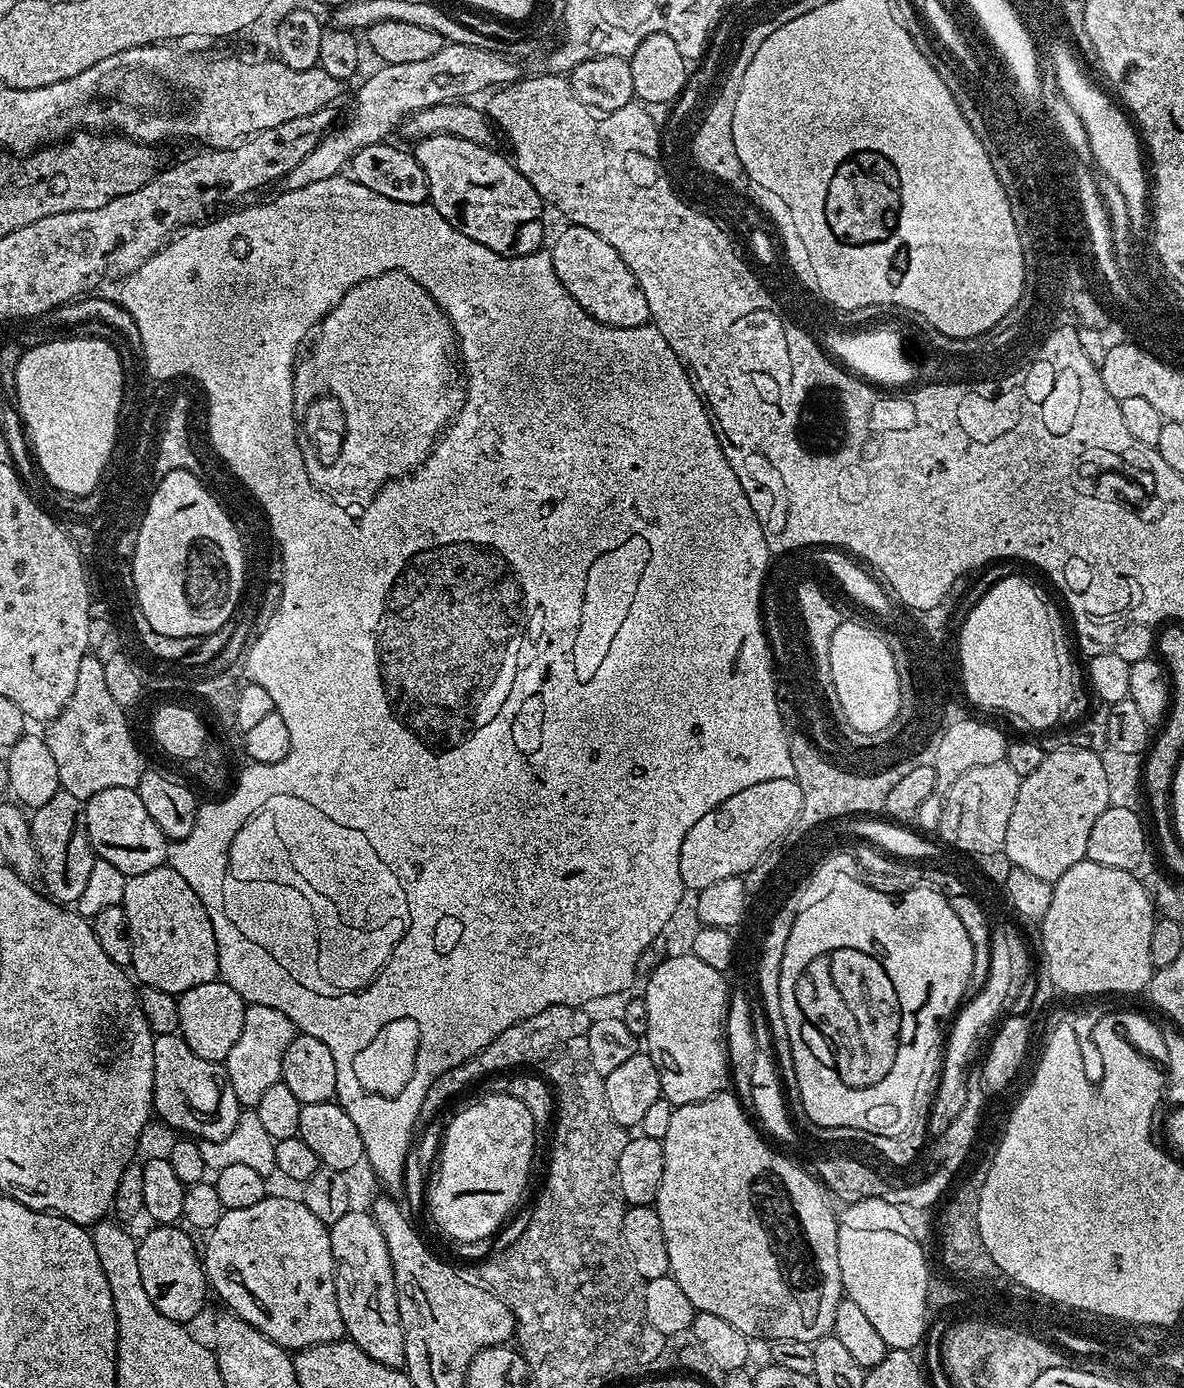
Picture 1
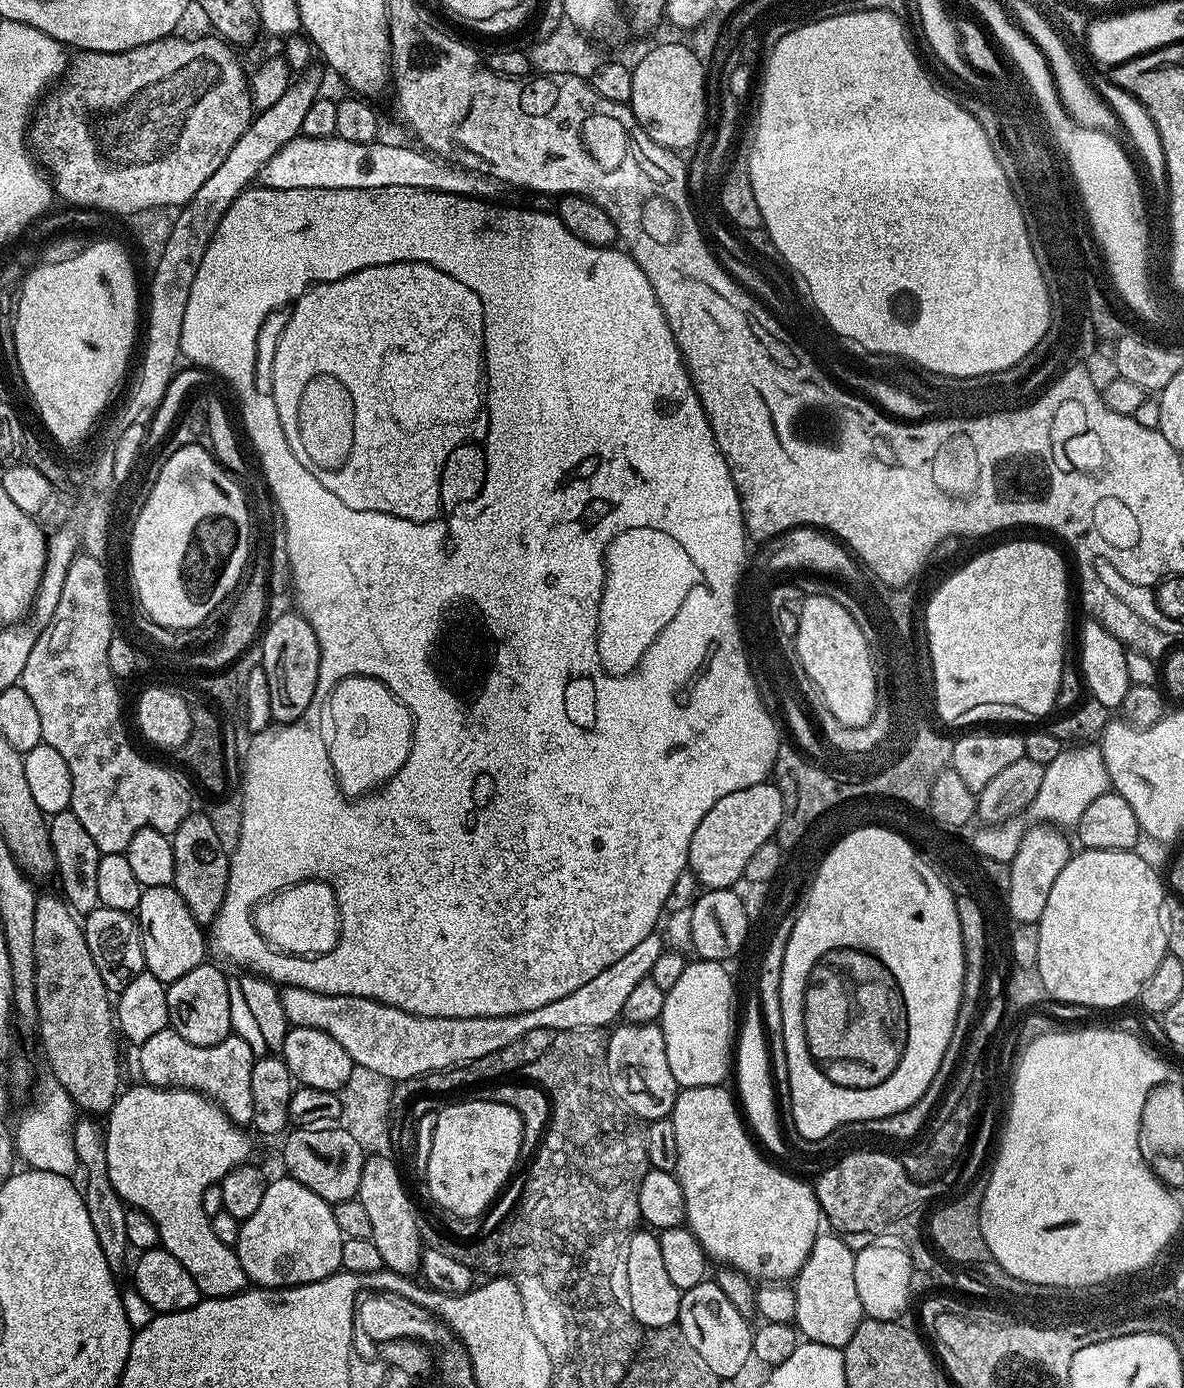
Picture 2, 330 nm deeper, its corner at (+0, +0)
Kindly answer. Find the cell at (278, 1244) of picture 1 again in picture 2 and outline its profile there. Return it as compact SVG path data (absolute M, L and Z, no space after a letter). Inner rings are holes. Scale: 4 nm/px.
M285 1178L268 1184L258 1210L241 1223L234 1247L238 1262L242 1262L242 1270L246 1270L253 1285L292 1288L295 1284L324 1280L341 1271L345 1239L338 1230L338 1222L334 1222L332 1205L297 1180Z

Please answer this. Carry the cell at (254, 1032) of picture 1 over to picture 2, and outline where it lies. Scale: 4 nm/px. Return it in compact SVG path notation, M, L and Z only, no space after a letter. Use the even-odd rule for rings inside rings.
M653 934L642 938L642 942L638 942L638 946L634 946L634 950L630 950L626 954L622 954L622 958L618 958L618 962L614 962L614 966L606 966L606 970L602 970L602 974L590 978L590 982L586 982L586 986L578 986L578 990L574 990L574 994L566 994L566 998L558 998L558 1002L548 1002L546 1006L540 1006L538 1010L530 1010L522 1014L512 1014L510 1016L479 1016L478 1018L430 1018L429 1016L415 1016L409 1012L403 1012L397 1008L391 1008L388 1004L379 1004L376 1000L366 1000L361 996L327 996L326 994L318 994L314 990L306 990L305 988L290 988L287 986L279 989L279 997L284 1011L285 1018L289 1025L293 1028L309 1028L310 1030L322 1030L322 1034L330 1034L330 1038L334 1038L334 1042L338 1042L342 1046L342 1050L346 1050L346 1054L350 1054L353 1065L361 1064L367 1069L374 1070L385 1076L391 1082L397 1080L405 1080L406 1078L414 1078L415 1076L427 1076L430 1072L440 1072L443 1068L455 1068L458 1064L466 1064L469 1060L477 1060L478 1058L486 1058L486 1054L492 1054L494 1050L500 1050L502 1046L508 1046L514 1039L520 1038L522 1034L526 1034L526 1030L540 1030L549 1028L553 1033L569 1032L575 1028L594 1028L604 1030L609 1027L619 1017L623 1004L626 1003L626 997L634 991L634 986L638 986L638 982L649 979L652 974L654 962L658 962L661 952L665 951L666 944L659 940L659 935Z

